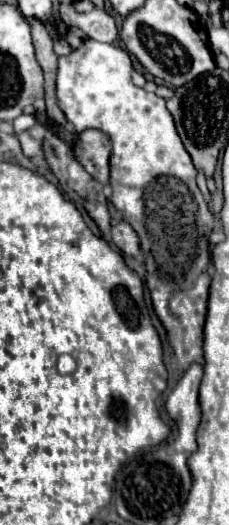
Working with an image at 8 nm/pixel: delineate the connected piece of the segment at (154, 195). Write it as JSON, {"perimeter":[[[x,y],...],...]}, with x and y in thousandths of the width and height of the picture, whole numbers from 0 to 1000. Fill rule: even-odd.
{"perimeter":[[[376,76],[358,91],[253,110],[245,190],[332,251],[428,244],[489,267],[489,389],[533,404],[541,419],[594,438],[594,446],[611,446],[664,579],[742,640],[751,667],[777,682],[777,705],[803,709],[838,690],[891,693],[882,636],[908,533],[865,522],[891,522],[917,503],[908,434],[926,430],[926,408],[856,354],[856,320],[786,270],[725,194],[681,179],[594,168],[568,141],[576,110],[550,95]],[[838,549],[882,552],[882,590],[821,590],[821,606],[760,598],[742,590],[742,568]]]}

